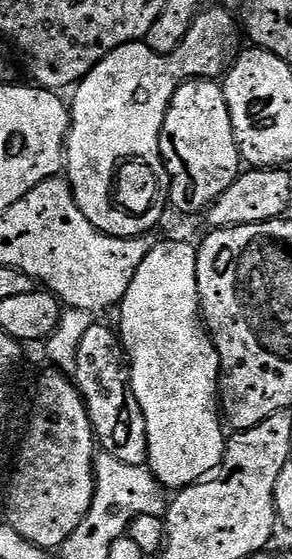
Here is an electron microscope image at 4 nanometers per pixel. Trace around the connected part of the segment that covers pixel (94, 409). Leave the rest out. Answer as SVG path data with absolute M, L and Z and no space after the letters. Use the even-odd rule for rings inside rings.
M94 321L91 329L83 333L83 341L79 341L75 365L77 390L85 399L96 446L104 454L115 457L115 461L136 467L146 466L149 458L147 425L143 421L143 409L139 409L139 401L135 401L129 356L121 344L120 334L107 324Z

